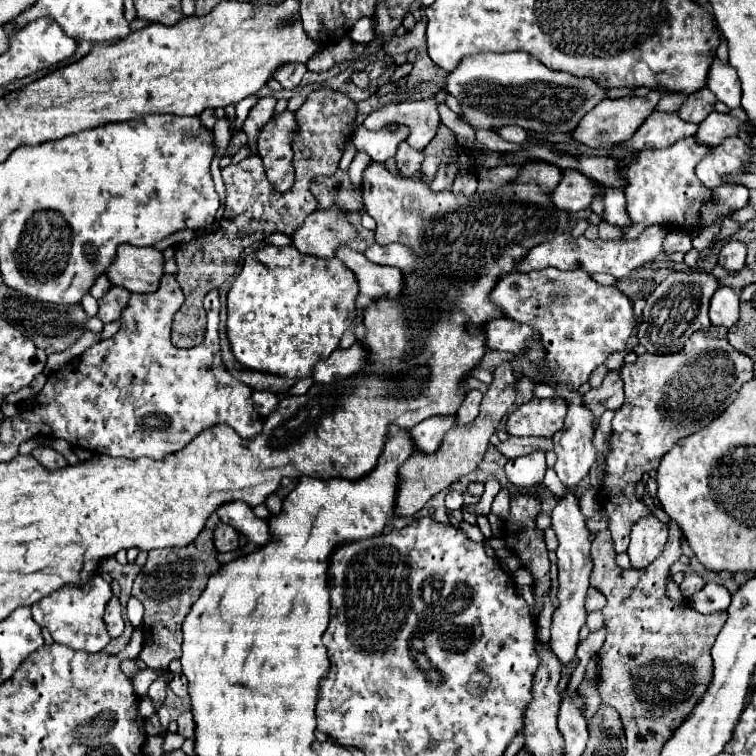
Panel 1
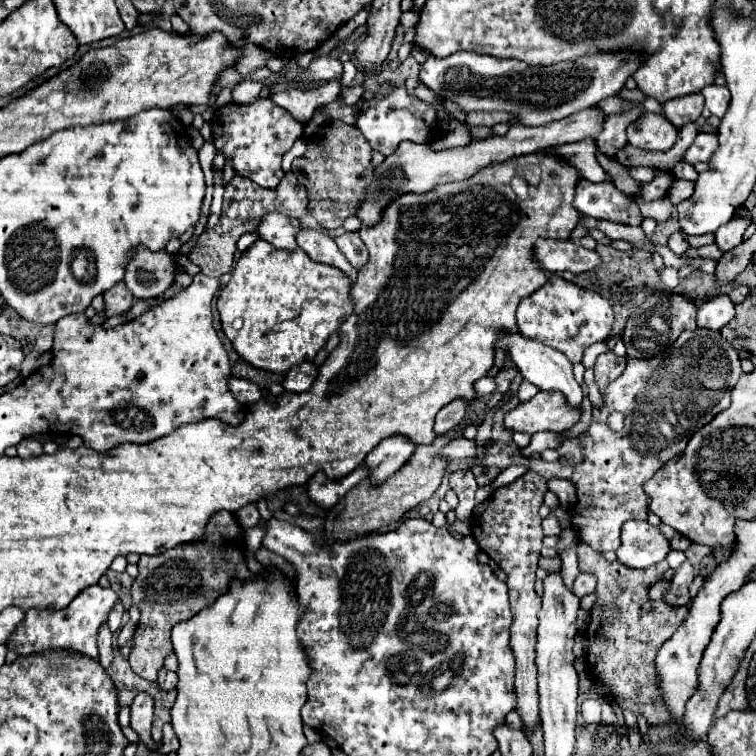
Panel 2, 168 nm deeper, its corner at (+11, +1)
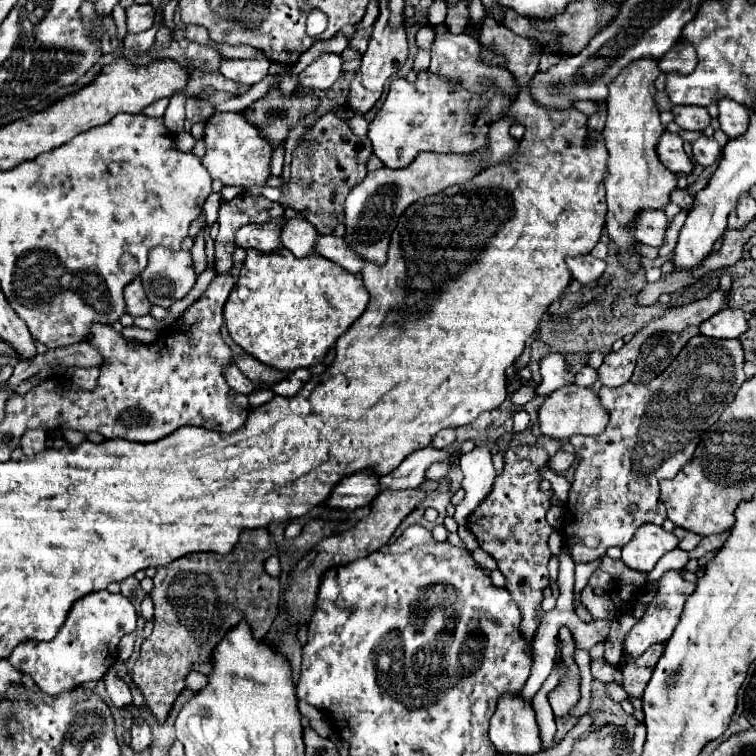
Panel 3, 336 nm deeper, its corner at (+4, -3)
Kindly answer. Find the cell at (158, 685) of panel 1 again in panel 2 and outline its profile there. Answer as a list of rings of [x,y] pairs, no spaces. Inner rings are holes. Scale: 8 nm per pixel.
[[[140,692],[132,702],[132,720],[130,726],[140,734],[140,740],[146,742],[150,748],[154,748],[154,742],[150,740],[150,726],[154,718],[154,700],[148,692]]]

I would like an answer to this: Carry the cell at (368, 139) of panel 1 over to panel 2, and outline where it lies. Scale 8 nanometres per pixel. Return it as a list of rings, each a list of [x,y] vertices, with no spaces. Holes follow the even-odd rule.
[[[400,86],[400,88],[394,88],[388,96],[384,96],[376,106],[364,110],[360,114],[356,126],[362,132],[362,136],[370,142],[374,152],[380,152],[380,154],[388,156],[404,140],[420,142],[420,144],[428,142],[430,132],[436,126],[436,110],[434,110],[434,106],[430,106],[430,104],[418,100],[418,98],[408,96],[406,88]]]

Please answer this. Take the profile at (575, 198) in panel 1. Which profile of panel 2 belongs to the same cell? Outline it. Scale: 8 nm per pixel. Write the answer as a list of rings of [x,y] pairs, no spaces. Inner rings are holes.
[[[582,178],[574,190],[574,206],[580,214],[596,220],[610,220],[628,226],[640,226],[644,220],[638,204],[628,202],[628,198],[610,180],[594,184]]]

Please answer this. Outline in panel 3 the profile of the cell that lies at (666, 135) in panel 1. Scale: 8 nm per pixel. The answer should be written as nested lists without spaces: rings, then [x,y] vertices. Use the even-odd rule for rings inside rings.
[[[679,130],[679,134],[665,132],[665,134],[661,136],[659,146],[657,146],[659,160],[661,160],[671,172],[691,176],[691,172],[693,172],[693,162],[691,162],[691,158],[685,154],[683,140],[693,142],[693,140],[697,140],[699,136],[701,136],[701,134],[687,132],[687,130]],[[681,138],[683,138],[683,140],[681,140]]]

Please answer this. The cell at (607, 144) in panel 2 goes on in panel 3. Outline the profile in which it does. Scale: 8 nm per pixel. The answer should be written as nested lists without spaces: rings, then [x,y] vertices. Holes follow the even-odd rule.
[[[637,60],[635,64],[631,64],[631,68],[623,68],[623,72],[611,82],[609,88],[609,96],[607,96],[607,124],[603,130],[605,142],[607,142],[607,150],[609,150],[609,160],[607,160],[607,178],[605,178],[605,196],[607,196],[607,234],[611,238],[611,242],[617,248],[621,266],[627,268],[627,272],[635,274],[641,268],[641,254],[635,248],[635,238],[631,236],[631,228],[635,226],[635,218],[639,212],[643,210],[661,210],[669,204],[671,192],[677,188],[677,176],[667,170],[659,158],[657,158],[657,144],[661,134],[665,132],[665,126],[659,120],[659,110],[655,106],[655,80],[661,74],[661,70],[657,68],[657,60]]]

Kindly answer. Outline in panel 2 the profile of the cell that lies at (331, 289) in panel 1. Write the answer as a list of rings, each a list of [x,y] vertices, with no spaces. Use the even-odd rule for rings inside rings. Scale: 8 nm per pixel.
[[[258,240],[240,256],[232,270],[230,282],[218,296],[222,332],[232,342],[238,356],[260,370],[276,374],[286,374],[288,368],[304,360],[312,362],[316,352],[326,344],[328,336],[340,328],[340,324],[352,314],[352,310],[350,278],[344,276],[344,272],[334,266],[314,262],[300,248],[278,250],[272,248],[272,244],[268,244],[266,240]]]

